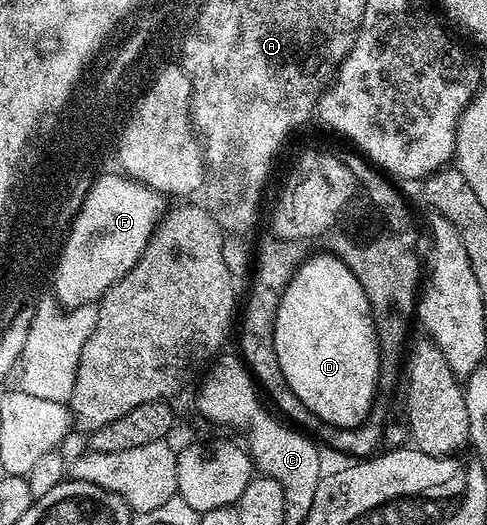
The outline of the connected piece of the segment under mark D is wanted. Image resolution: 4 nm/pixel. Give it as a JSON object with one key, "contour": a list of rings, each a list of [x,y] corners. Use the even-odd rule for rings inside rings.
{"contour":[[[323,252],[315,258],[307,257],[305,261],[298,267],[298,271],[294,273],[294,279],[286,285],[284,296],[280,300],[280,308],[276,312],[276,328],[274,329],[274,339],[276,340],[276,360],[280,360],[280,372],[284,372],[284,380],[288,380],[288,388],[292,388],[292,392],[296,392],[296,396],[300,400],[300,404],[304,404],[304,408],[308,408],[308,412],[312,412],[322,422],[326,422],[329,426],[337,426],[340,430],[350,430],[353,426],[358,426],[365,422],[371,410],[376,405],[374,394],[379,393],[378,388],[378,369],[380,368],[380,355],[378,352],[378,337],[376,336],[376,328],[372,320],[372,312],[368,304],[368,296],[364,296],[364,288],[360,288],[360,280],[356,280],[356,276],[352,276],[352,272],[343,264],[334,254]]]}

